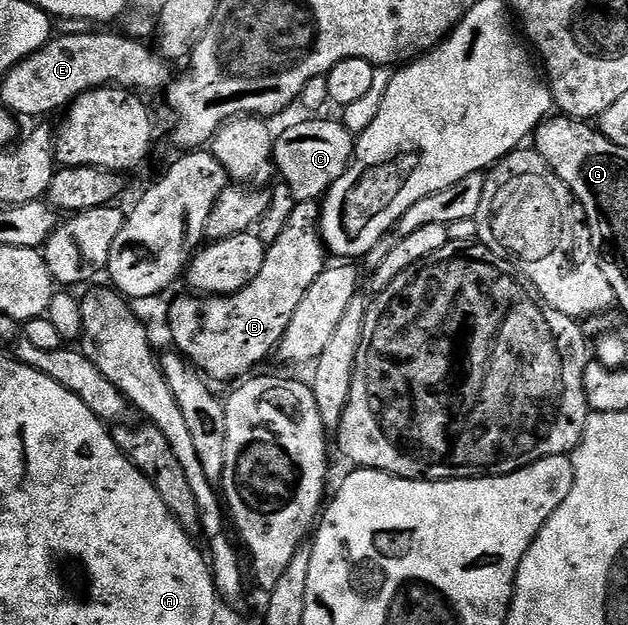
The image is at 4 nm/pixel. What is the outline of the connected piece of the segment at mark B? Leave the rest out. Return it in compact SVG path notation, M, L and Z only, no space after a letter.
M314 200L296 203L277 240L266 245L265 262L249 286L228 296L186 294L172 302L167 312L167 328L176 344L172 345L204 377L238 381L254 373L255 367L278 349L301 298L305 298L305 290L317 282L329 260L319 235L319 209Z

